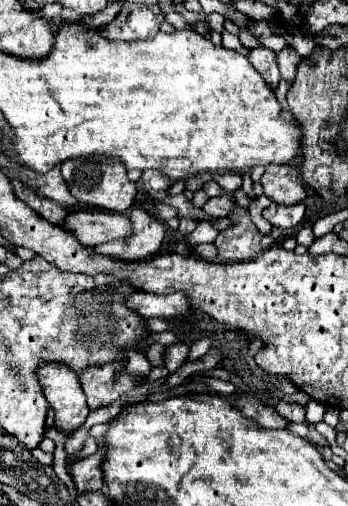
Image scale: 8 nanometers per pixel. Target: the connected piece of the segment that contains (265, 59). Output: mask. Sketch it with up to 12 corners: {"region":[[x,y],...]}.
{"region":[[269,48],[249,52],[255,70],[271,90],[279,84],[279,66]]}

